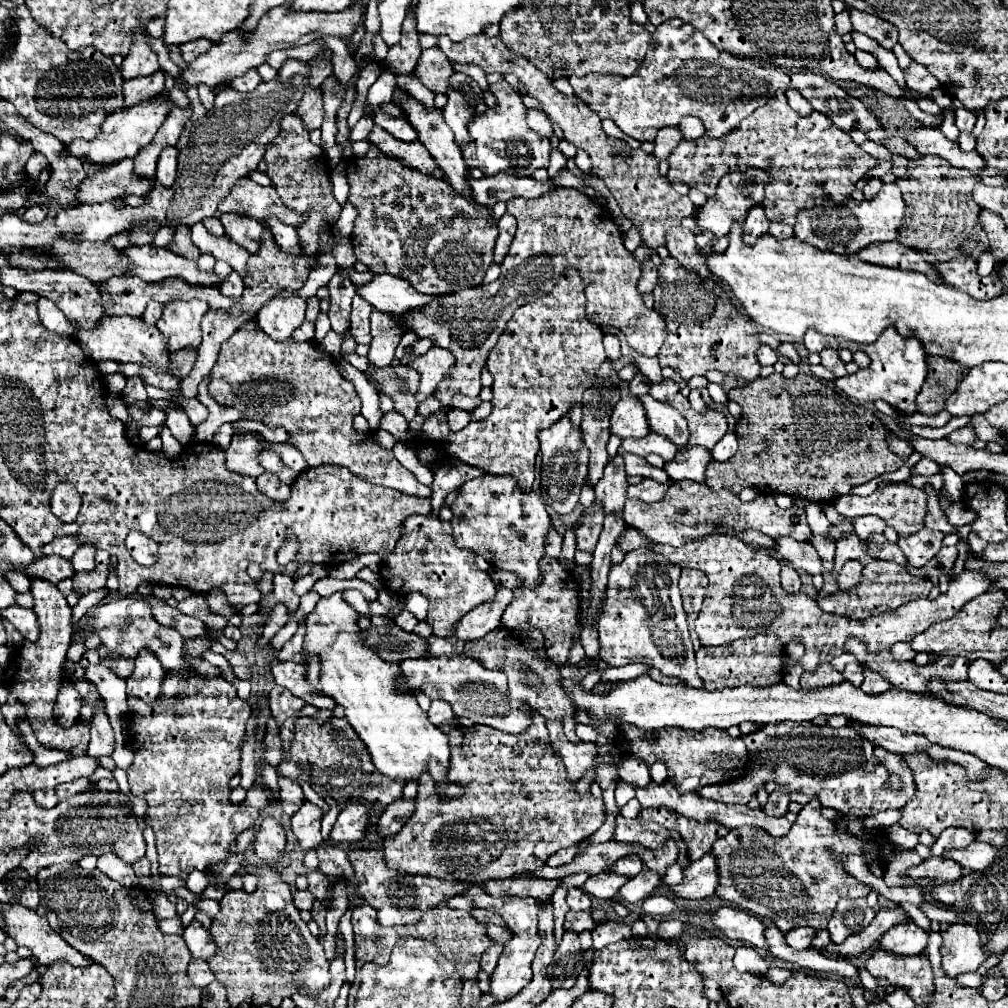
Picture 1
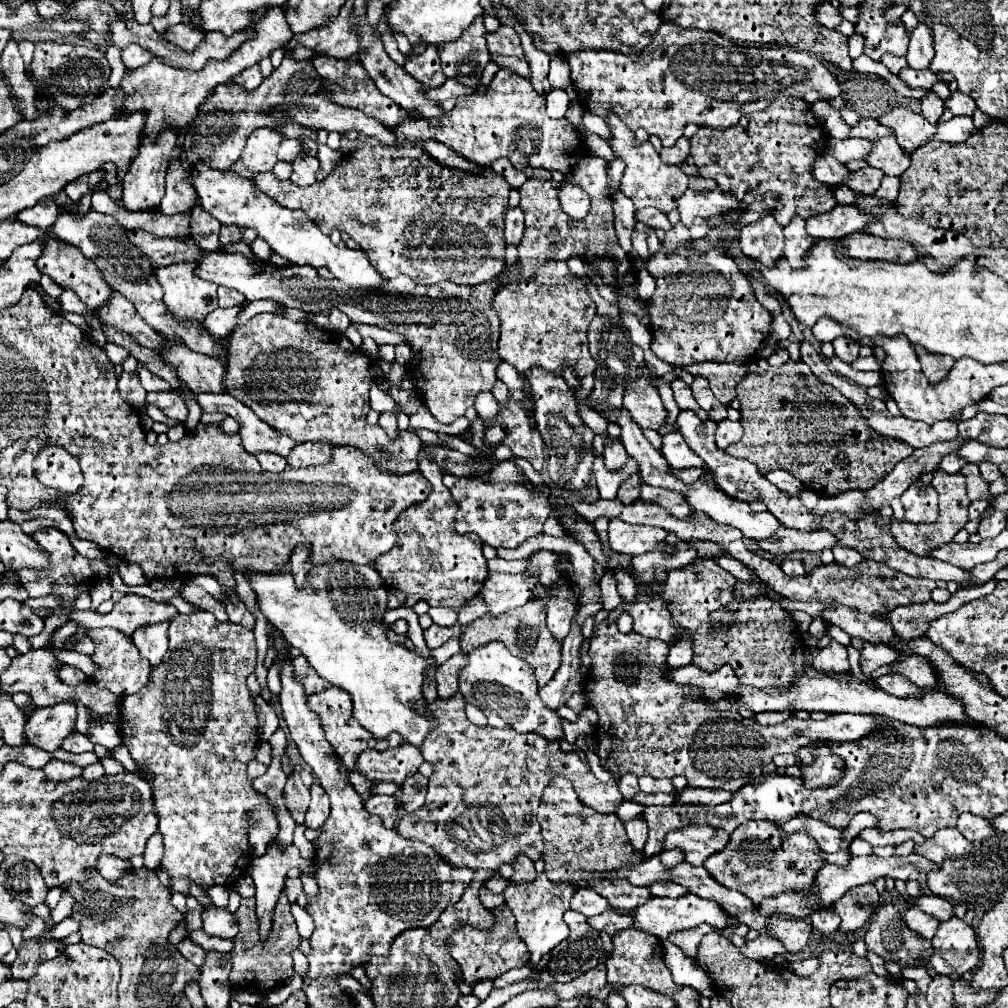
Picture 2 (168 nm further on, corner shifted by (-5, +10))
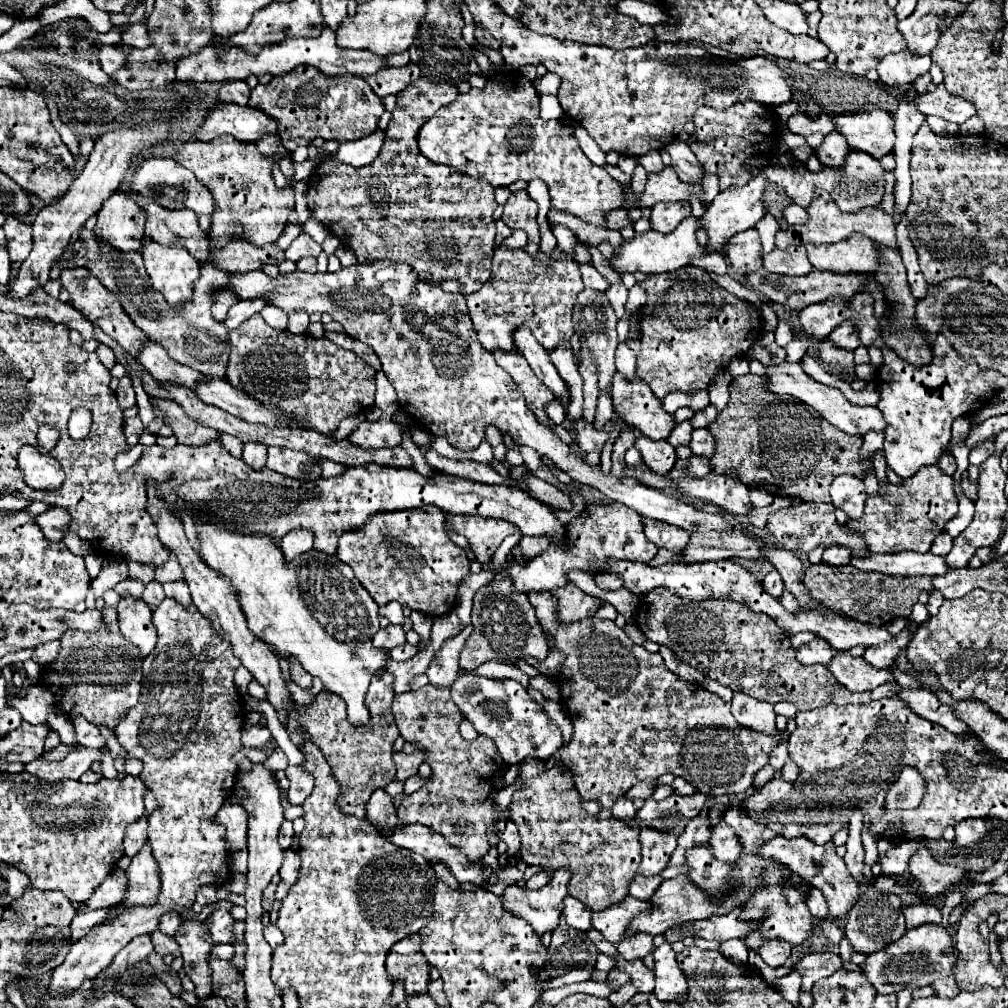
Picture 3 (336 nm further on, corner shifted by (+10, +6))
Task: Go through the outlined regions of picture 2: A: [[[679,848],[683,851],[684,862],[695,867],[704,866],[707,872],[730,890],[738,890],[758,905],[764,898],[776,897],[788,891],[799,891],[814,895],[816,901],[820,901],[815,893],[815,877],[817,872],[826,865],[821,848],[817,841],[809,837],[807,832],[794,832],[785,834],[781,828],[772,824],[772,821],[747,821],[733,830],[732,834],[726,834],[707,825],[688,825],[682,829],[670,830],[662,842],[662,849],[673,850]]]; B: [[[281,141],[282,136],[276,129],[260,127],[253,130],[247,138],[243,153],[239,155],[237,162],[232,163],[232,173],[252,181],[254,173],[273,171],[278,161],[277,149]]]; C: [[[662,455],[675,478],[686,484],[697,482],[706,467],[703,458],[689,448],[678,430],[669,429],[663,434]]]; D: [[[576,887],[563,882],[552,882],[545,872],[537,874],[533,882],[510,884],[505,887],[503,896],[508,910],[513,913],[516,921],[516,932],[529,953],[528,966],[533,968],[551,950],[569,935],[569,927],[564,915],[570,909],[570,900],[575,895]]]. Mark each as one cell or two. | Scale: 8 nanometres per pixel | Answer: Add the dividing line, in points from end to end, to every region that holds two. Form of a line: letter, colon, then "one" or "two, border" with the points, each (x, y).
A: two, border (730, 834), (724, 846), (715, 851), (703, 863), (704, 865)
B: one
C: two, border (704, 468), (702, 466), (686, 467), (676, 469), (673, 472)
D: one

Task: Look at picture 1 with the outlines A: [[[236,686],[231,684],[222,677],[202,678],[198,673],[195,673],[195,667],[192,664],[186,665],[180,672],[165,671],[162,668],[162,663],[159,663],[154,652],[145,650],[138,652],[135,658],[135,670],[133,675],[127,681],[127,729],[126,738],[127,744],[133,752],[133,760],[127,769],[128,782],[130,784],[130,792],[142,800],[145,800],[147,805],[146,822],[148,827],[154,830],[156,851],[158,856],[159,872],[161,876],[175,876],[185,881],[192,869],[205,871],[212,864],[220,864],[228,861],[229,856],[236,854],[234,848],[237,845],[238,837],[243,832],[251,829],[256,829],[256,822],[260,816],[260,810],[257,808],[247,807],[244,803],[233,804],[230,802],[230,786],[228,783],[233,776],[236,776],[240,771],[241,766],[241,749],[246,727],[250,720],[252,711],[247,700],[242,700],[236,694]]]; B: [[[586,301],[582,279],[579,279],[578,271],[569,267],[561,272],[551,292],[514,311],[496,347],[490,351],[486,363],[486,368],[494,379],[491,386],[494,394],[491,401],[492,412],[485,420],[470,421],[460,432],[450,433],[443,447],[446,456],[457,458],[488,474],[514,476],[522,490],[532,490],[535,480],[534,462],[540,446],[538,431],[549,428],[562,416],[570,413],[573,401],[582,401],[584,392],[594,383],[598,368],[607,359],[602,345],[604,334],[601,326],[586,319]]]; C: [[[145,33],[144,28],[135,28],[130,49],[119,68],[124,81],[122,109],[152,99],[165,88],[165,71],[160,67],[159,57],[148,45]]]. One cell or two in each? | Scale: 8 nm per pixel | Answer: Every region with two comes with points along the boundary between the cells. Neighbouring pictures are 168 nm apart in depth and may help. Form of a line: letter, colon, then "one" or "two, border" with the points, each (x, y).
A: two, border (165, 671), (159, 694), (153, 703), (146, 703), (127, 692)
B: one
C: two, border (161, 69), (147, 76), (133, 77), (124, 81)

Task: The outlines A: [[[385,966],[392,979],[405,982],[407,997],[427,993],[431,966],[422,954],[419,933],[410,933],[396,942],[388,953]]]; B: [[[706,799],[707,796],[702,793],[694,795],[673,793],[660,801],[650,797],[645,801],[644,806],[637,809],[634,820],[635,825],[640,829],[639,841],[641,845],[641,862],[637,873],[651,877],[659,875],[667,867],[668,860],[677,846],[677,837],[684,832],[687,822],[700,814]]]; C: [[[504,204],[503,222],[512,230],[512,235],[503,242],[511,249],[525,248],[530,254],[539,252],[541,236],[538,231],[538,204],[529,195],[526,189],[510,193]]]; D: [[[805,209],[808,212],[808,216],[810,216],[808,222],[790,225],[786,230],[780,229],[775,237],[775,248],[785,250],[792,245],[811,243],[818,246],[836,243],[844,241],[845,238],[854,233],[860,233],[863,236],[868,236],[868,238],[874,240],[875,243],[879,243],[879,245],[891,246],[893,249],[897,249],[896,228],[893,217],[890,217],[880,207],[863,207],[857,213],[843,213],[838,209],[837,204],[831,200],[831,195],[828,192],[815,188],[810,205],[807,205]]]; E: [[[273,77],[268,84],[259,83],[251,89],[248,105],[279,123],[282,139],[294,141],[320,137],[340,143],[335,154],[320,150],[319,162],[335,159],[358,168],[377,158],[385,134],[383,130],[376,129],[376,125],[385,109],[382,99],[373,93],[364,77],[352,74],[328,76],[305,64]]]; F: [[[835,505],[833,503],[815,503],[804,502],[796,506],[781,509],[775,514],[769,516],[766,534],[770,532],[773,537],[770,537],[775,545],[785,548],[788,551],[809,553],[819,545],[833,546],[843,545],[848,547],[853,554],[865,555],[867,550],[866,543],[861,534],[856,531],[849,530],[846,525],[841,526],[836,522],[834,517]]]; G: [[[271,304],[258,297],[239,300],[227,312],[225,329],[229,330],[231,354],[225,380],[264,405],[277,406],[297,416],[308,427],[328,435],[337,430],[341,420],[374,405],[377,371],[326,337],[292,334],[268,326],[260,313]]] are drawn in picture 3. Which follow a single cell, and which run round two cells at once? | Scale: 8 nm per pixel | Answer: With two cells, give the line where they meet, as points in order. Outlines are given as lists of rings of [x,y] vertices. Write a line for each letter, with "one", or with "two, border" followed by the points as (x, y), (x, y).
A: one
B: two, border (640, 829), (643, 826), (647, 826), (651, 829), (671, 833), (676, 837)
C: two, border (512, 231), (518, 228), (527, 234), (525, 247)
D: one
E: two, border (377, 129), (366, 136), (340, 143)
F: one
G: two, border (259, 314), (253, 314), (229, 330)

